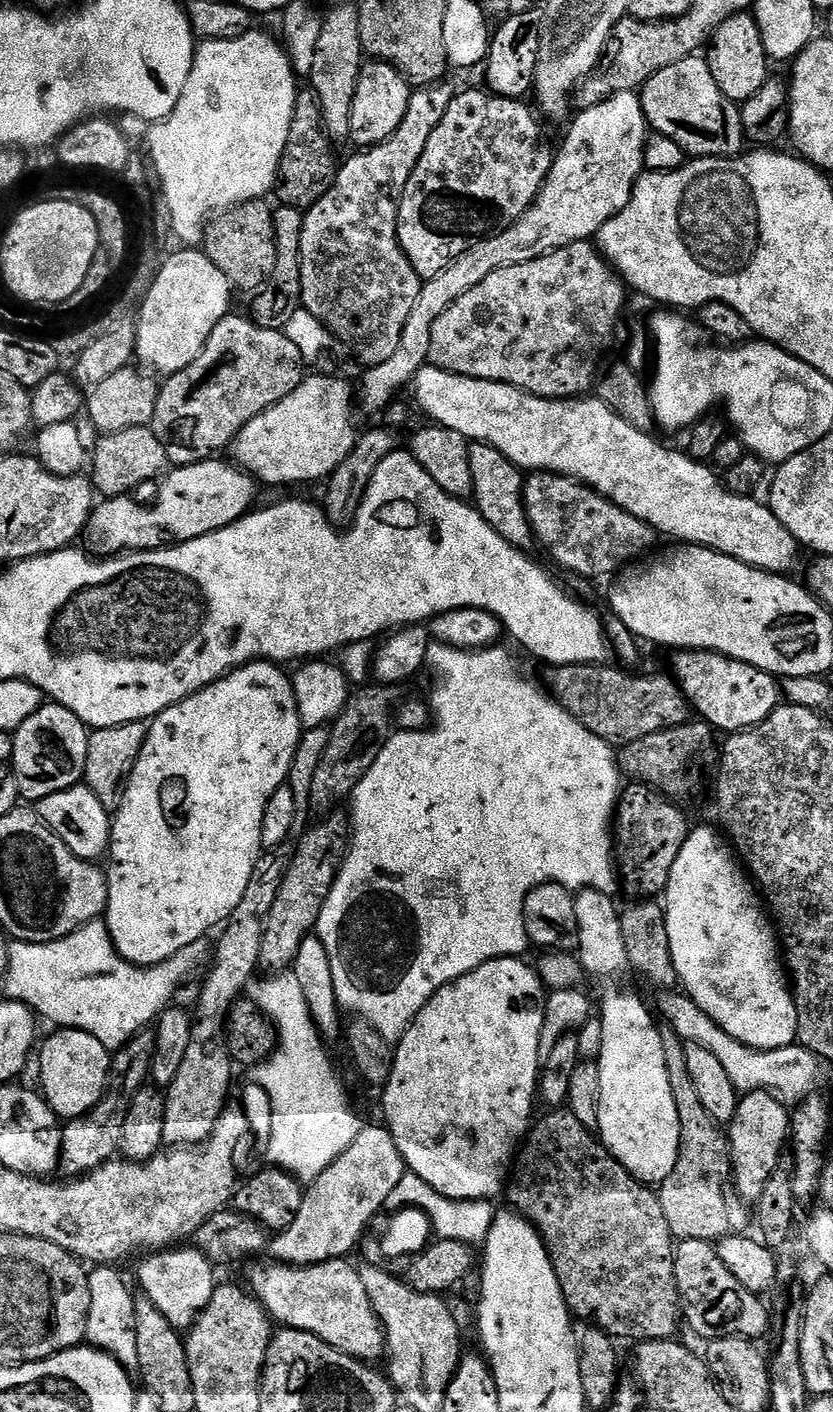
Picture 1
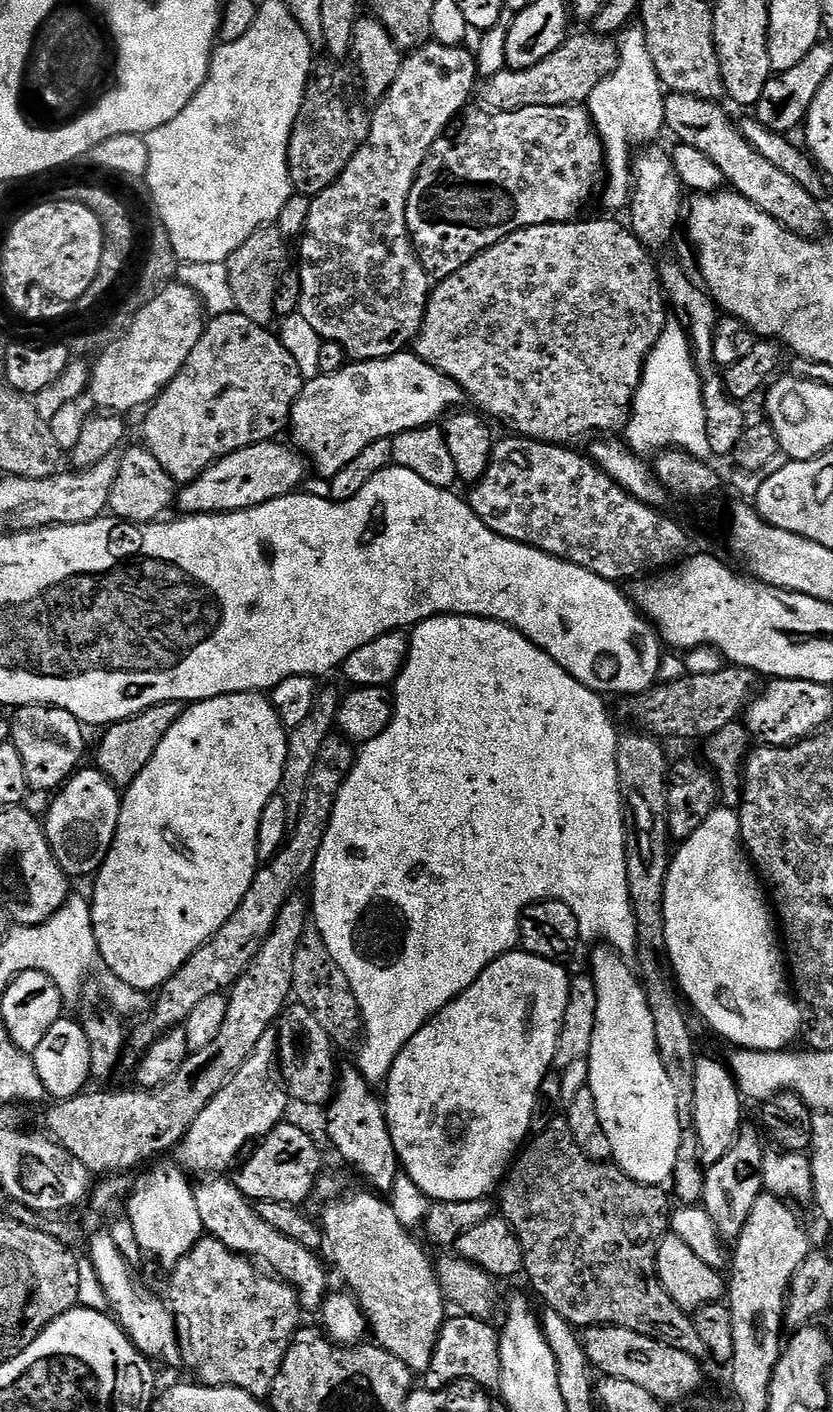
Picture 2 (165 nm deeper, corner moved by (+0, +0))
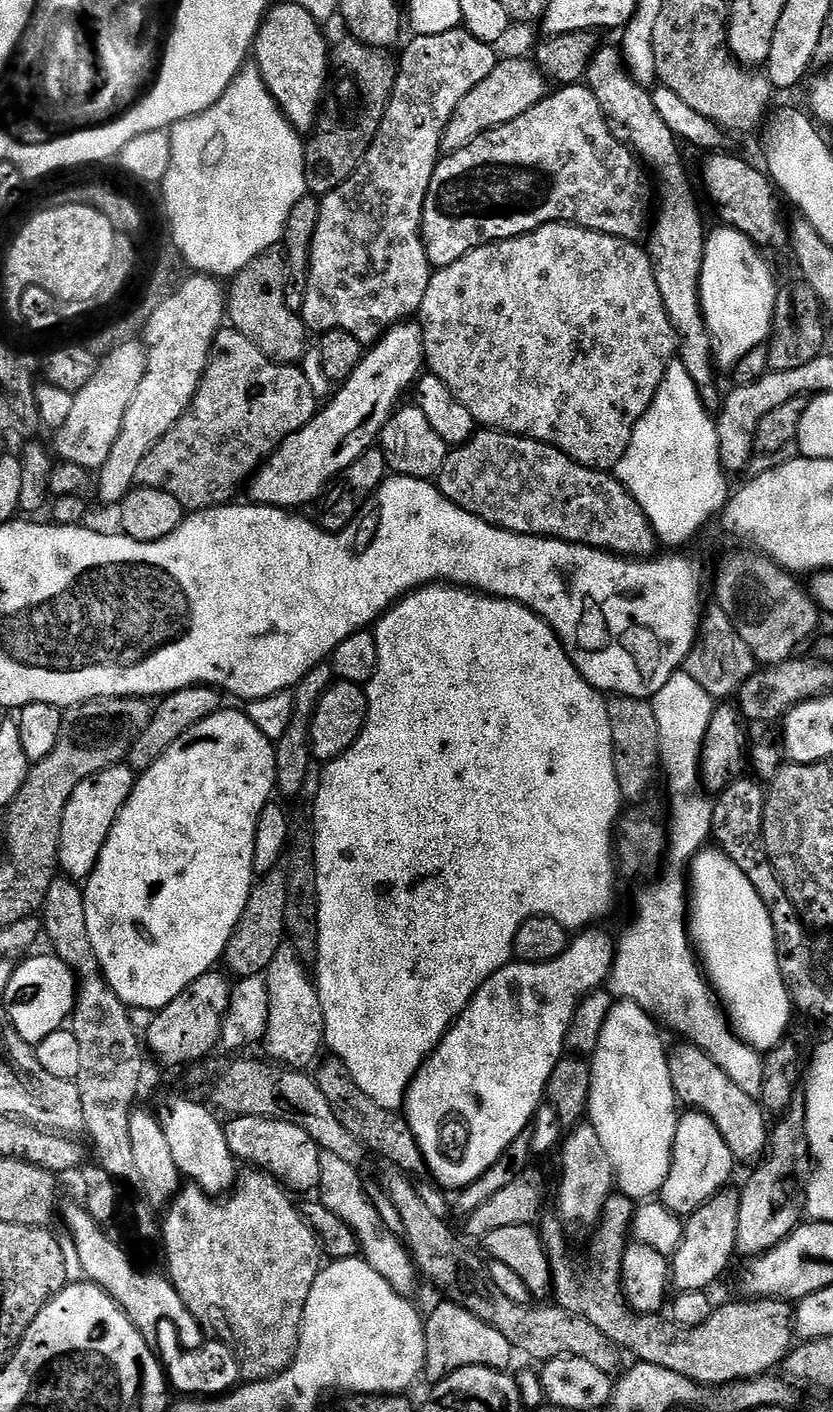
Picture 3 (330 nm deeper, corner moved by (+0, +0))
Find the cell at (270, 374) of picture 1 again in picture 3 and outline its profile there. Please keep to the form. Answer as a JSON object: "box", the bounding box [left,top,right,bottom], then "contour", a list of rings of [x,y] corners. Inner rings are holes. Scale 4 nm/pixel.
{"box":[136,326,318,513],"contour":[[[225,326],[216,335],[216,344],[212,348],[212,358],[208,361],[202,382],[196,391],[196,397],[192,399],[192,405],[189,406],[184,417],[152,447],[150,454],[146,454],[146,458],[142,458],[142,463],[138,466],[136,484],[142,488],[166,490],[166,494],[174,494],[174,498],[178,498],[178,502],[182,502],[182,506],[189,513],[201,512],[207,508],[222,508],[237,499],[236,491],[239,490],[240,484],[241,488],[247,485],[255,476],[256,471],[259,470],[260,465],[276,453],[278,446],[282,446],[282,442],[286,442],[286,438],[290,438],[290,434],[302,430],[302,426],[309,424],[315,418],[317,411],[318,398],[314,394],[314,390],[310,390],[310,382],[306,382],[303,367],[294,364],[276,364],[270,358],[266,358],[266,354],[262,354],[262,350],[258,350],[258,346],[254,346],[254,342],[246,333],[240,332],[234,327]]]}

